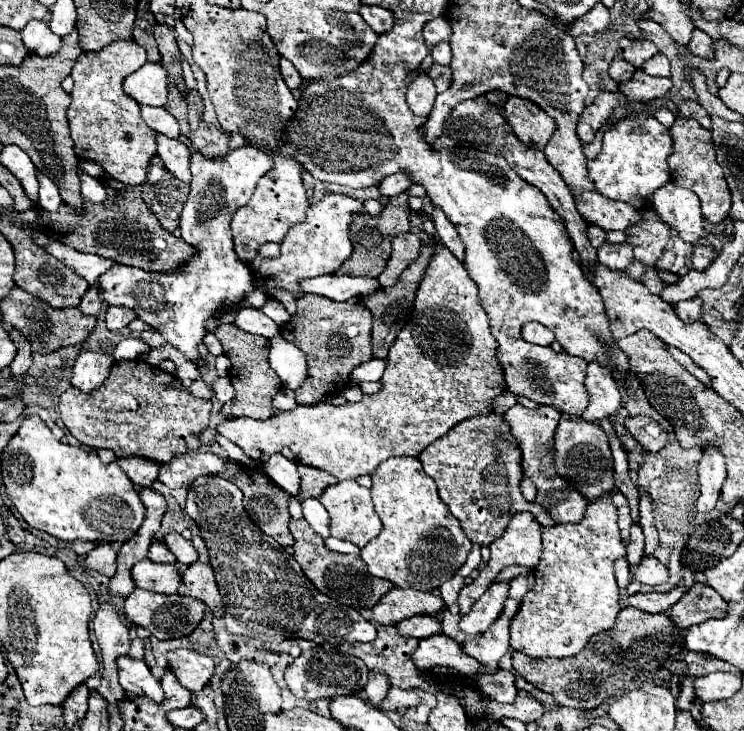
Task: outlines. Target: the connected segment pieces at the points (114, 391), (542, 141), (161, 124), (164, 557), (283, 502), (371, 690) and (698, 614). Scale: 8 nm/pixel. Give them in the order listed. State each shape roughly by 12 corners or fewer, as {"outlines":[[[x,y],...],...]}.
{"outlines":[[[144,360],[70,386],[68,432],[166,464],[200,448],[210,400]],[[510,96],[504,114],[514,134],[544,150],[554,120],[526,98]],[[142,106],[144,122],[168,138],[180,138],[178,122],[166,108]],[[154,540],[148,552],[152,562],[176,564],[176,556],[164,542]],[[226,464],[244,492],[252,522],[280,546],[292,546],[288,494],[266,476]],[[370,670],[364,692],[372,706],[382,704],[390,682],[384,672]],[[692,584],[672,606],[672,622],[688,628],[724,618],[726,602],[706,584]]]}

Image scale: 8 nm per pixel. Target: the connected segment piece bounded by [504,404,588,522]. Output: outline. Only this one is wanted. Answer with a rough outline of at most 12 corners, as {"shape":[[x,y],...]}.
{"shape":[[550,406],[504,414],[522,448],[524,476],[556,522],[580,522],[588,498],[554,468]]}

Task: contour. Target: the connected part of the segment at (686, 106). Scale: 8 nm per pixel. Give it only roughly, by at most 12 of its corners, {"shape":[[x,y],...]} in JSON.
{"shape":[[694,100],[676,108],[676,116],[694,118],[704,128],[712,128],[708,112]]}

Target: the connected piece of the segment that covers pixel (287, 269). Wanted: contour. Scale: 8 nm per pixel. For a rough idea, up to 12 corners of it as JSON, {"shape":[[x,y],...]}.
{"shape":[[328,194],[254,270],[268,300],[304,296],[352,254],[348,228],[364,204]]}

